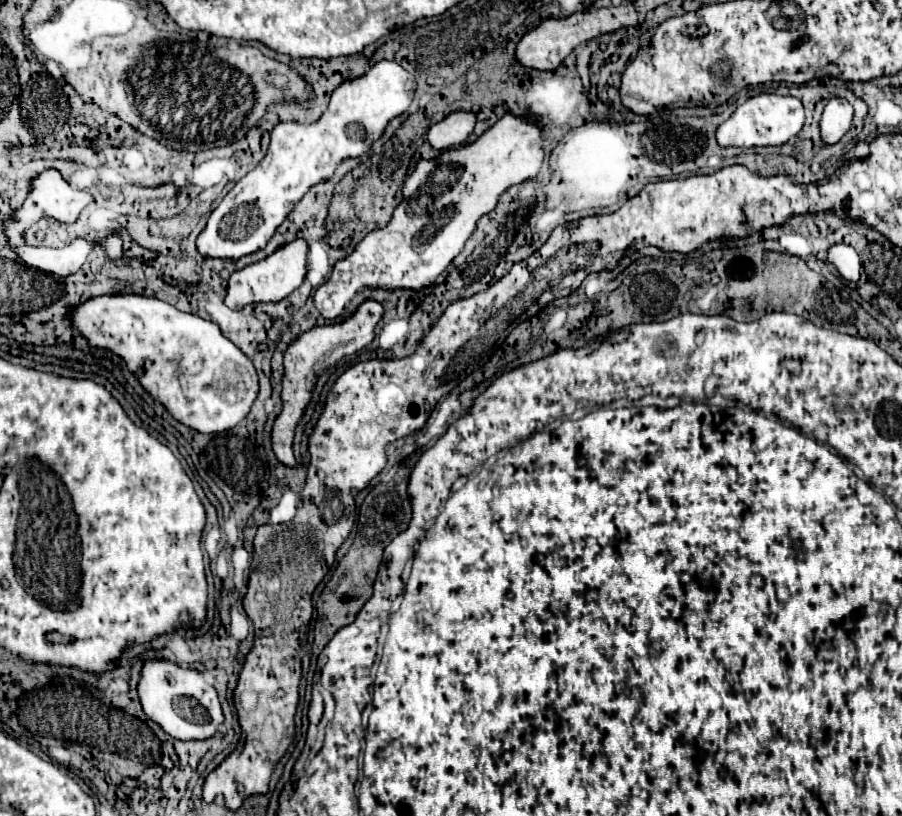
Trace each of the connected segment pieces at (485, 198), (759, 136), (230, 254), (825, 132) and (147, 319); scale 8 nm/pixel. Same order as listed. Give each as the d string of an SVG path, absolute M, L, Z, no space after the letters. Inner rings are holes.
M470 111L450 113L444 121L440 121L440 123L436 123L436 125L430 127L430 131L428 131L428 143L434 149L450 149L450 147L458 147L458 149L450 149L448 153L442 153L442 157L438 161L434 161L434 163L432 161L430 163L428 161L418 161L418 171L414 171L408 177L408 181L404 183L404 201L396 207L390 225L384 227L384 229L376 229L376 231L368 233L356 245L356 249L354 249L352 255L348 255L346 259L338 261L334 265L330 279L316 289L316 293L314 293L314 307L320 311L322 317L340 317L342 311L346 309L346 305L364 287L368 287L368 289L384 289L384 291L396 291L396 289L422 291L422 289L434 285L436 283L436 277L444 271L444 265L450 265L454 261L454 257L462 251L466 239L474 231L476 221L482 215L490 213L496 207L498 197L508 187L512 187L516 183L522 183L522 181L532 179L532 177L538 175L540 165L544 161L544 151L542 151L540 129L534 123L534 117L532 115L518 117L518 115L506 113L502 117L502 121L498 121L498 125L490 127L476 143L464 145L466 139L472 135L474 127L476 127L476 113L470 113ZM432 171L436 173L436 181L434 183L448 183L450 185L454 181L454 177L456 177L456 189L454 189L454 193L458 193L458 197L452 197L452 199L448 197L440 209L434 209L434 205L420 209L420 191L422 191L422 185L426 183L426 179L432 175Z
M762 93L758 97L748 99L740 105L734 115L718 127L718 145L720 147L770 147L788 143L804 125L804 109L800 99L792 95L768 95Z
M380 61L366 75L352 79L352 81L344 81L332 93L326 113L316 123L312 123L312 125L278 123L272 131L270 147L268 147L264 159L258 163L258 167L254 171L250 171L244 179L240 179L234 185L234 189L222 199L222 203L212 211L212 215L206 223L206 229L198 237L198 251L206 257L210 255L210 257L222 257L222 259L224 257L240 259L244 255L264 249L268 245L268 241L272 239L272 235L276 233L276 229L292 213L294 205L306 195L306 191L310 187L314 187L316 183L328 181L344 159L360 157L360 155L368 153L372 143L384 135L384 129L388 127L388 123L410 107L410 103L414 99L414 91L416 91L416 79L412 73L408 73L404 67L400 67L394 61Z
M834 97L824 107L824 113L820 117L820 139L822 145L834 145L838 143L852 127L852 115L854 109L846 99Z
M104 295L94 297L80 305L74 313L74 323L82 335L94 347L106 347L120 355L130 371L138 377L142 387L162 403L174 419L200 431L200 433L220 433L236 427L252 409L258 397L258 373L252 361L220 333L220 327L198 315L178 311L176 307L144 295Z

